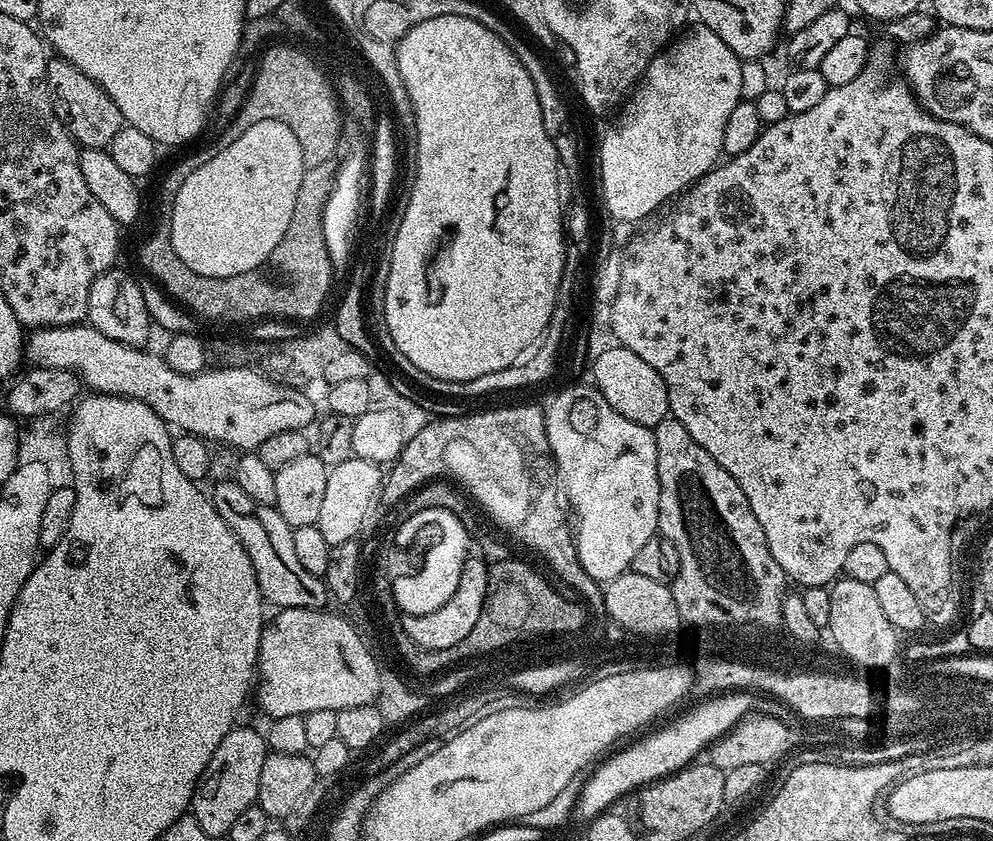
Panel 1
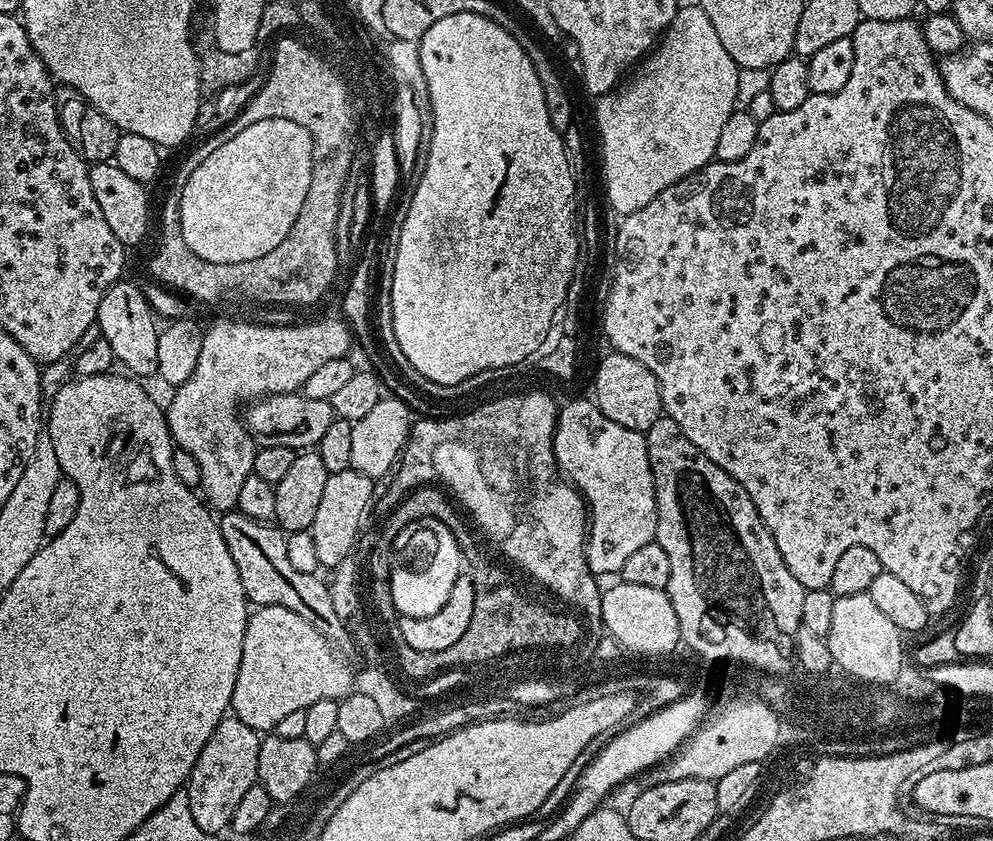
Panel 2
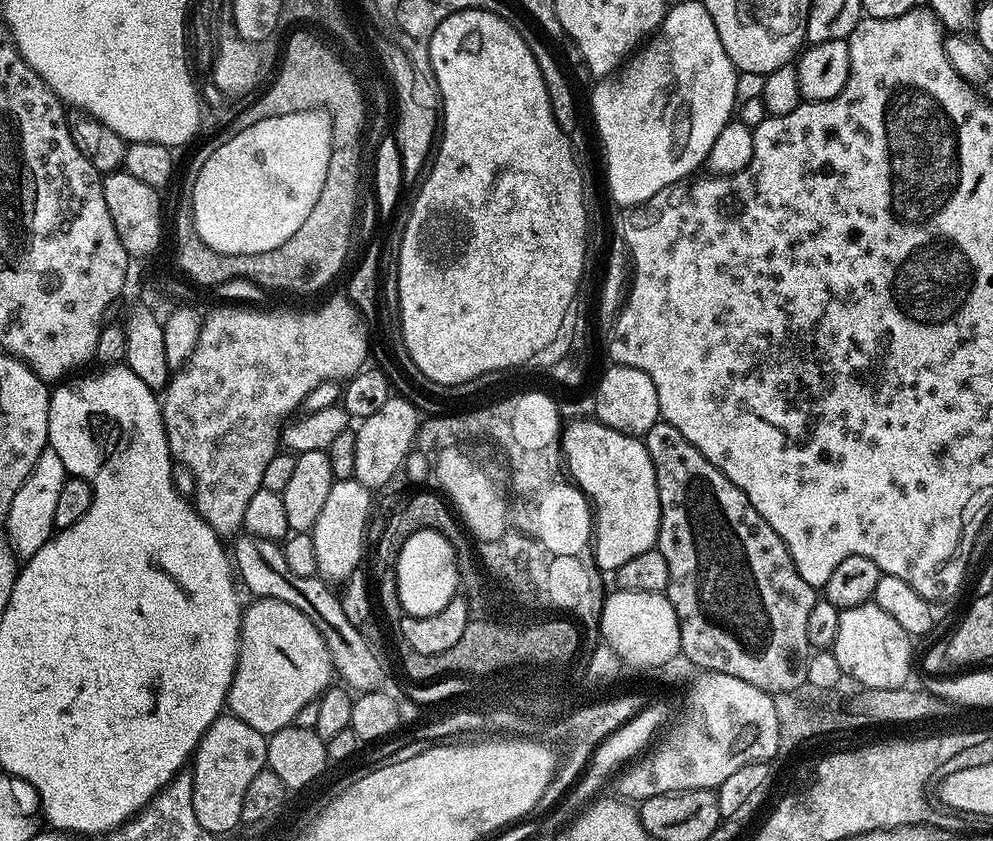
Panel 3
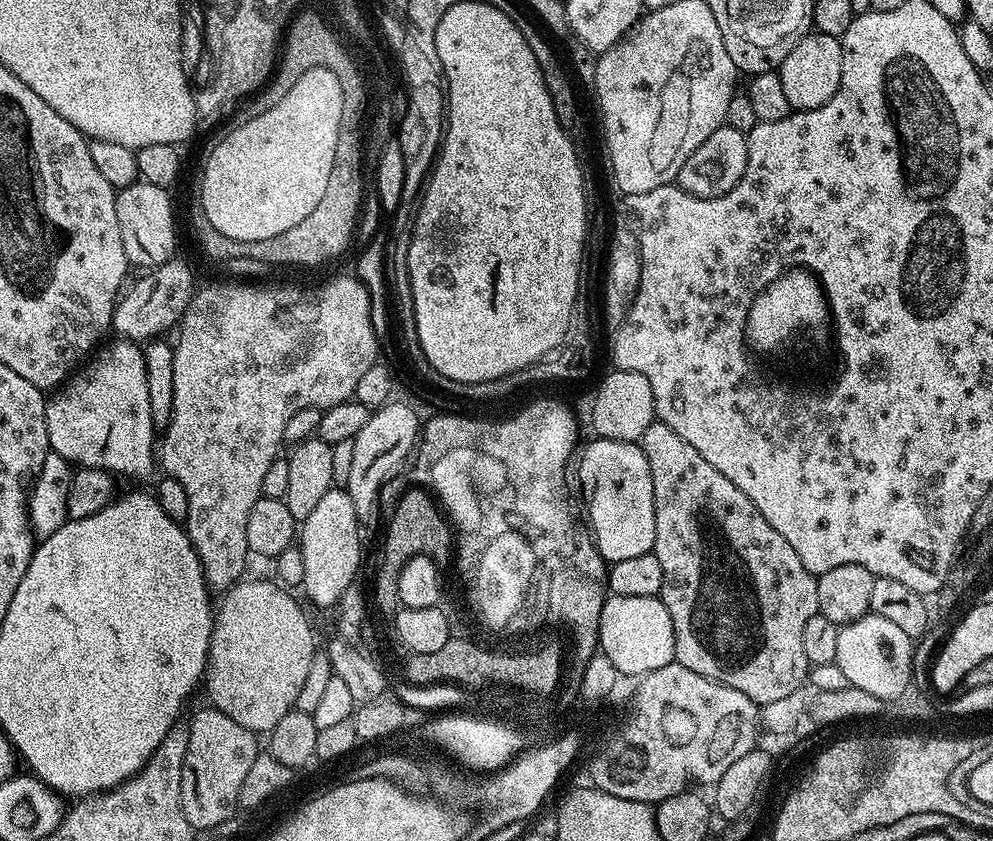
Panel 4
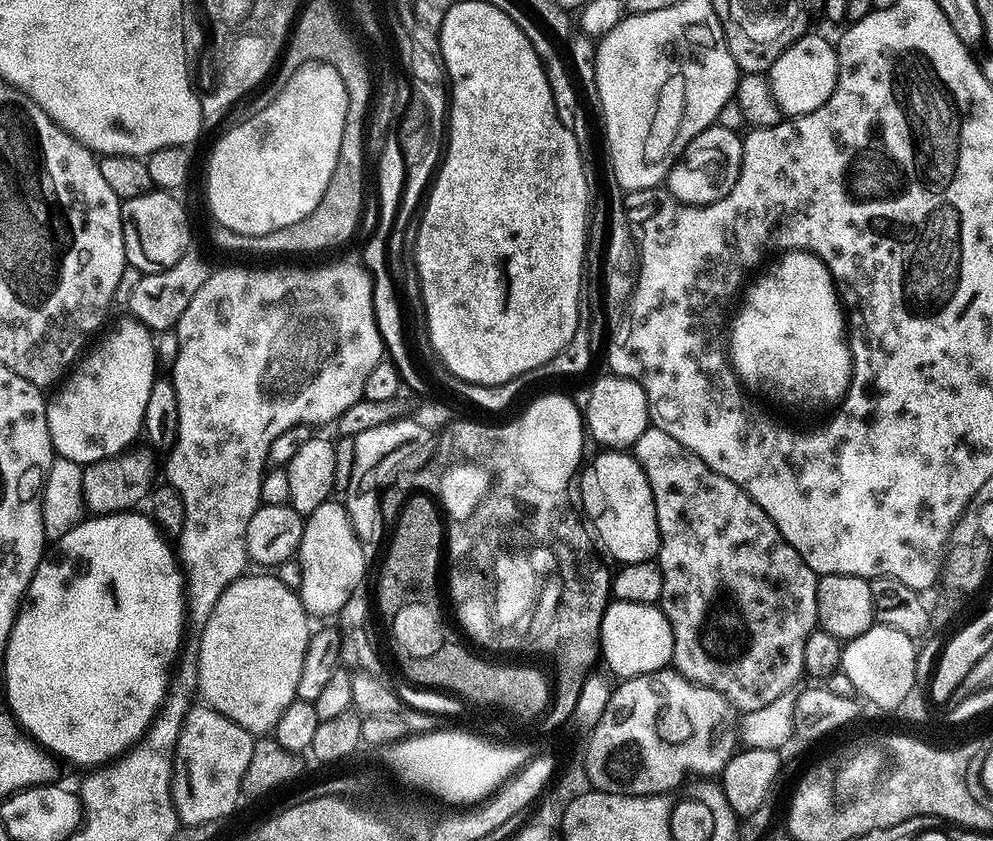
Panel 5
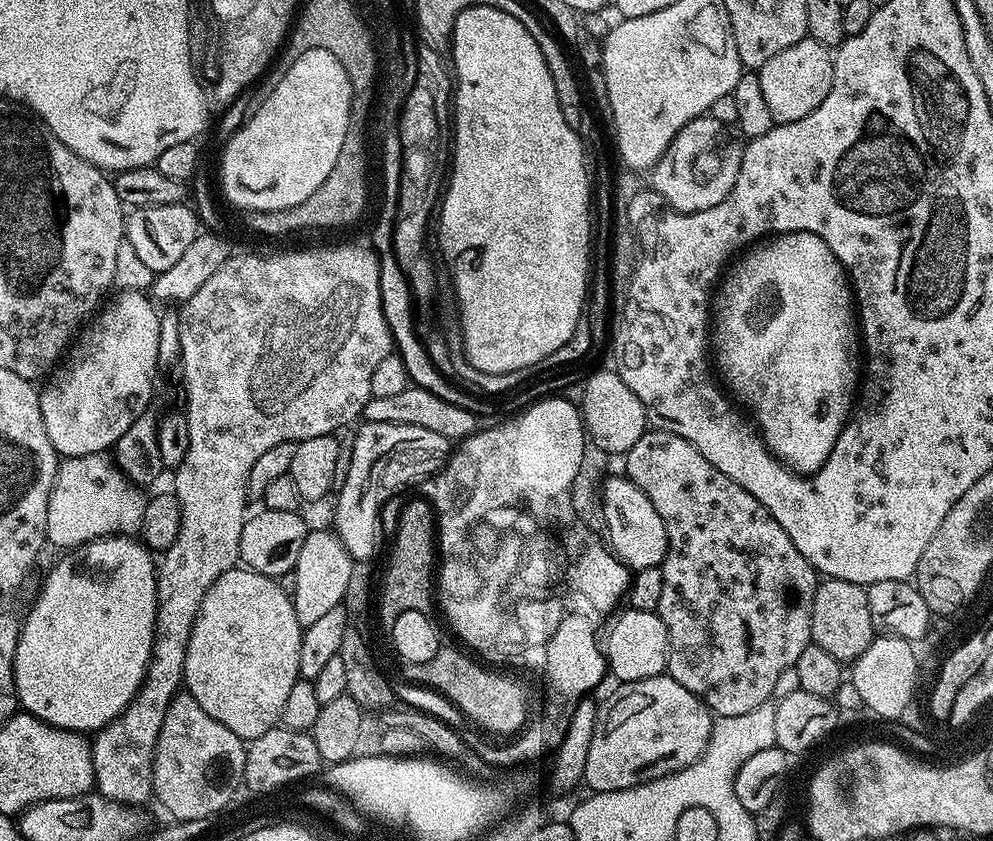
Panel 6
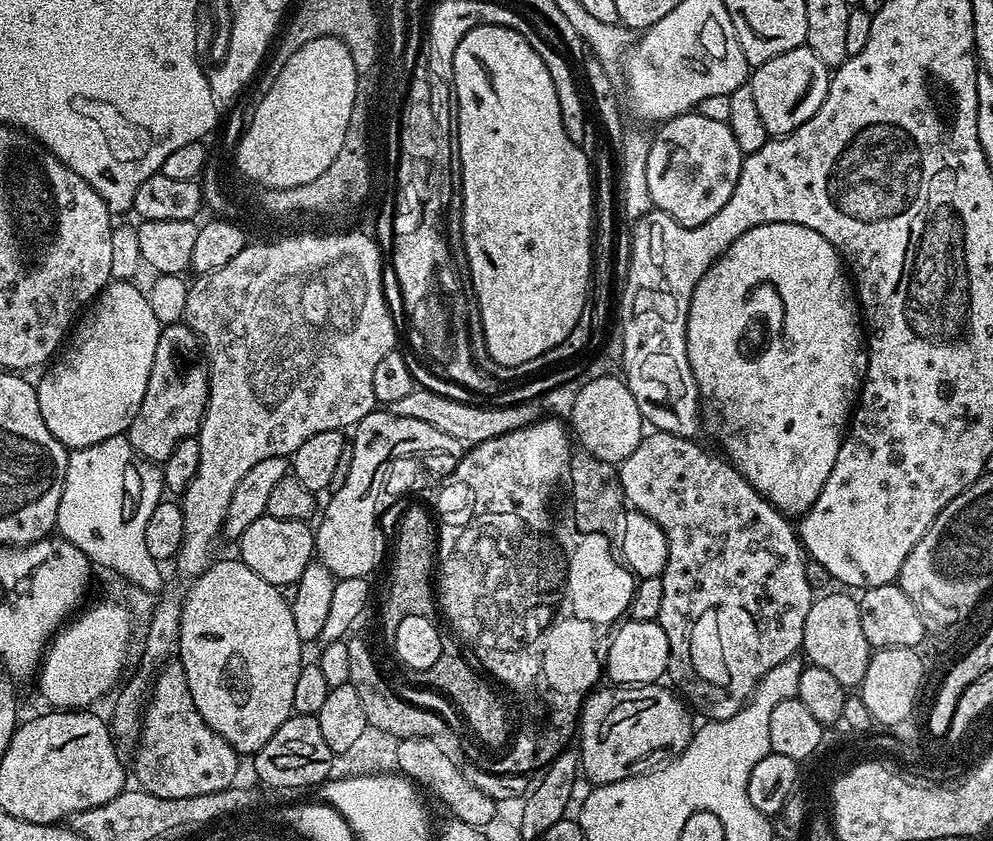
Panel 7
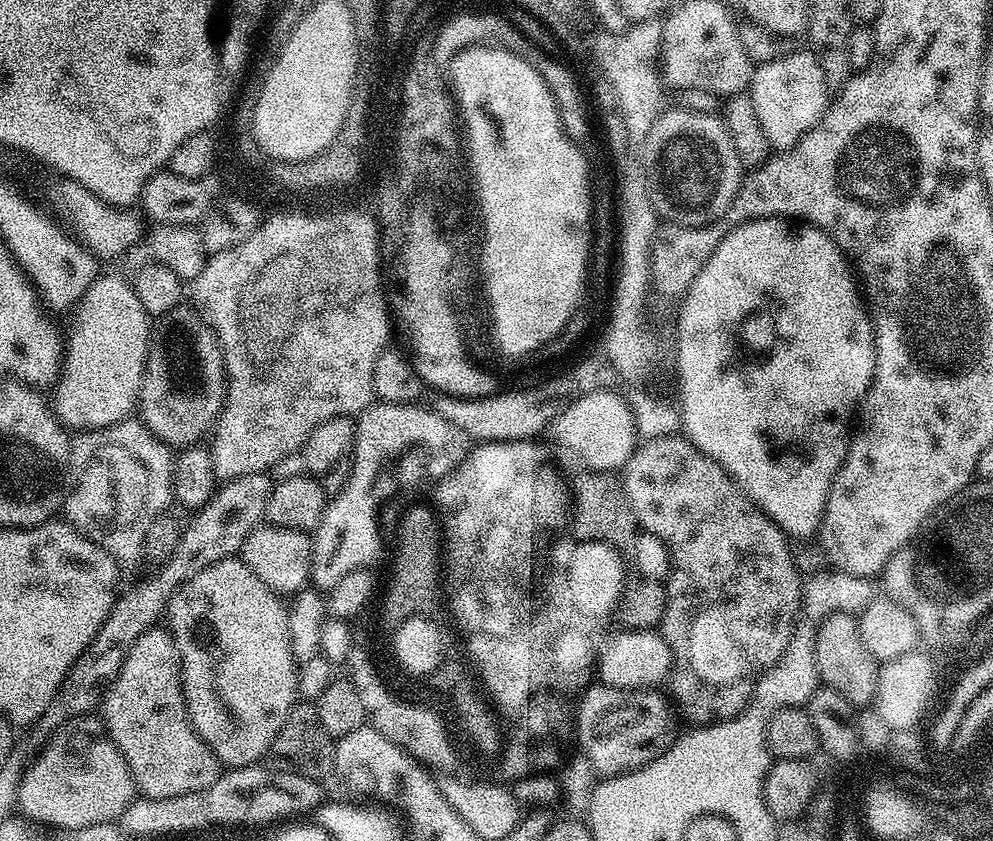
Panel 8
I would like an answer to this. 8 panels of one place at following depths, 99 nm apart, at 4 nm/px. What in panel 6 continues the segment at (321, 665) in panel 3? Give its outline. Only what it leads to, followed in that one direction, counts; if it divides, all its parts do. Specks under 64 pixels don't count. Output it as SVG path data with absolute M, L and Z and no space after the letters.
M237 566L226 570L216 579L214 586L210 586L206 598L202 598L202 606L196 615L196 621L190 634L190 646L186 652L183 687L196 699L198 706L202 706L202 710L206 710L206 714L210 714L212 718L222 722L222 726L234 730L234 734L238 734L245 742L254 741L280 724L282 706L286 706L286 698L290 694L290 686L294 686L294 682L301 679L299 670L301 633L302 626L296 617L296 611L292 605L292 597L285 592L279 579L267 576L261 572L253 572L247 566Z

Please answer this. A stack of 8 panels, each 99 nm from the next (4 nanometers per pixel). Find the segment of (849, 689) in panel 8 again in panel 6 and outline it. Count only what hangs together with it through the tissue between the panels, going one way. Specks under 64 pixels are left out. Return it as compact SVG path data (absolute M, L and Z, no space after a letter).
M824 578L817 583L812 607L812 643L834 654L841 662L854 662L870 646L874 629L865 585Z

